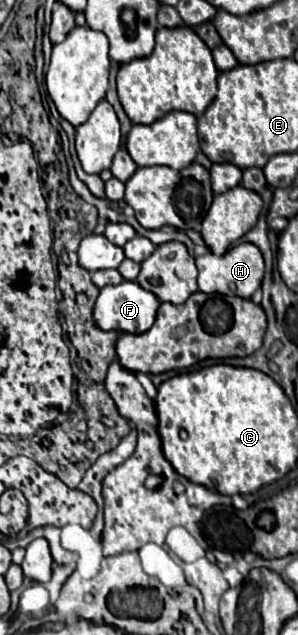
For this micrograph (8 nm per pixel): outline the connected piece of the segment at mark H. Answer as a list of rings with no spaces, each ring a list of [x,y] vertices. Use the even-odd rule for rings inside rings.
[[[241,243],[233,249],[229,249],[225,255],[213,255],[205,253],[195,259],[199,275],[197,285],[203,293],[217,293],[217,295],[237,295],[243,299],[249,299],[263,281],[263,257],[261,251],[253,243]]]

